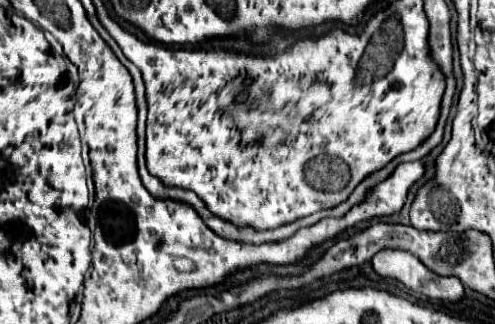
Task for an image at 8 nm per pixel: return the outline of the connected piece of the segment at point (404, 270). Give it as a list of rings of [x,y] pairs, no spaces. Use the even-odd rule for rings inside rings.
[[[381,250],[371,260],[373,270],[381,278],[393,278],[405,288],[427,296],[429,300],[459,302],[465,294],[465,288],[459,278],[441,278],[431,270],[425,270],[413,254],[403,254],[403,250]]]

